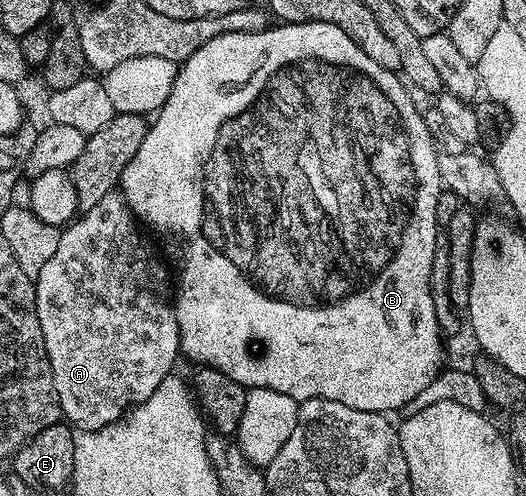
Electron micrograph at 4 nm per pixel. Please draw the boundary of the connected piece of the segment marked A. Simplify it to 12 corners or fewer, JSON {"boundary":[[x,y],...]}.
{"boundary":[[121,193],[34,279],[62,417],[175,373],[172,278]]}

